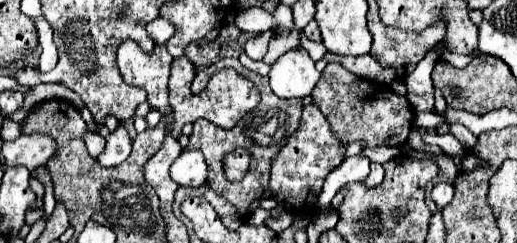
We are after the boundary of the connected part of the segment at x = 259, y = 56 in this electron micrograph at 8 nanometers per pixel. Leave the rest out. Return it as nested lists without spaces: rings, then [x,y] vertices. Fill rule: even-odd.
[[[263,32],[255,38],[251,38],[247,44],[245,44],[245,54],[251,58],[251,60],[263,60],[263,56],[267,54],[267,46],[269,46],[269,40],[273,38],[275,34],[273,32]]]

